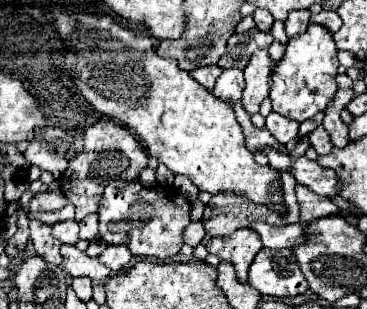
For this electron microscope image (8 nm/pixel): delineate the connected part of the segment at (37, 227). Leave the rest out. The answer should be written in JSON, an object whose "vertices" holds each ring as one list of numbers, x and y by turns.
{"vertices":[[31,221,29,229,31,229,33,249,41,257,47,257,47,261,59,265,61,263,61,259,59,259,59,245,61,243,51,235,51,227,49,225,43,225,41,221]]}

